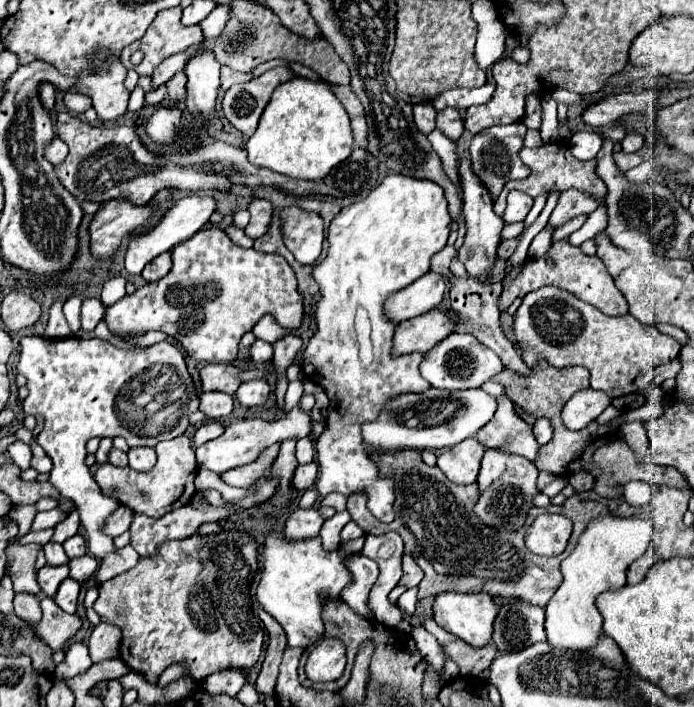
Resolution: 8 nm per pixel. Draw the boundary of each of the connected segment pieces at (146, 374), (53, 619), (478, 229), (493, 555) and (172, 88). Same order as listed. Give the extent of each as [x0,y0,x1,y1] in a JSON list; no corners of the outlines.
[[17,337,199,559],[35,599,81,649],[457,159,503,279],[347,449,609,607],[165,71,187,103]]

